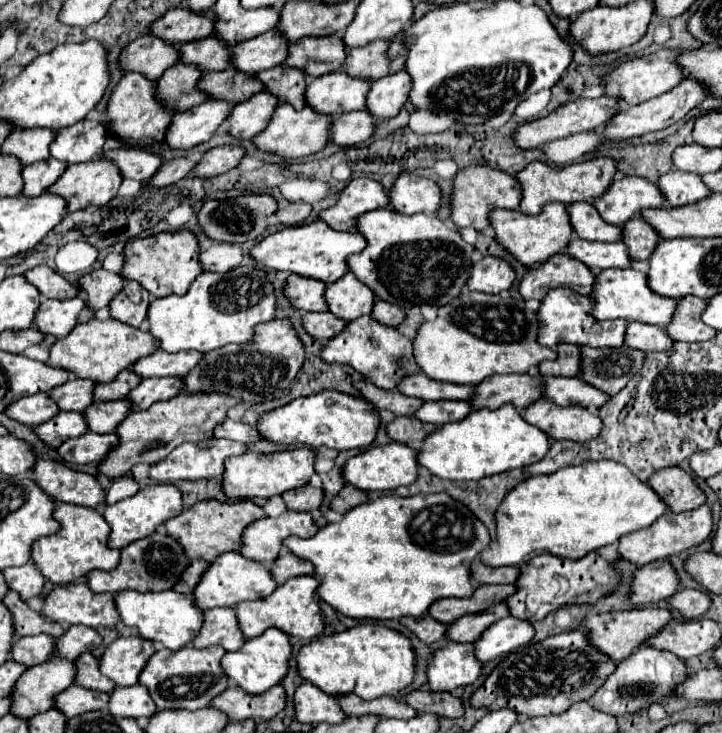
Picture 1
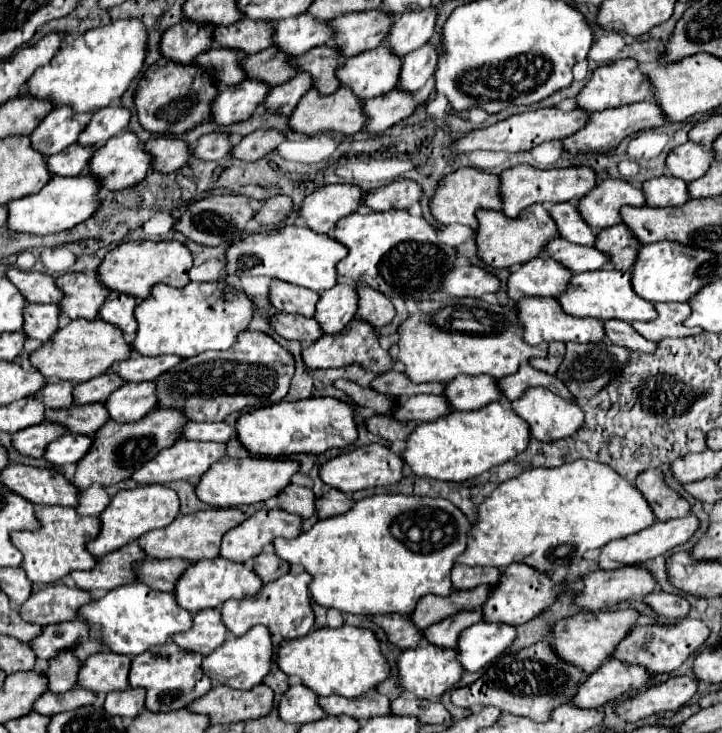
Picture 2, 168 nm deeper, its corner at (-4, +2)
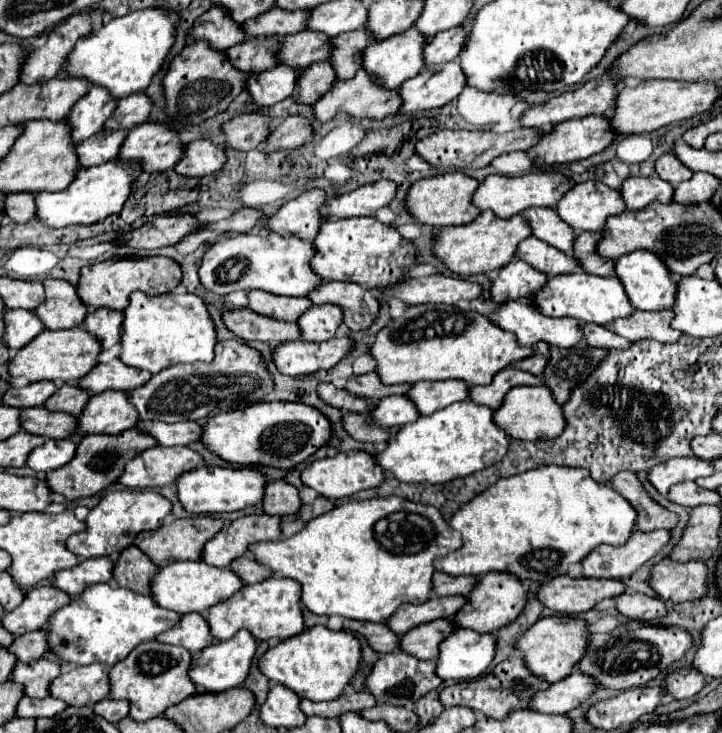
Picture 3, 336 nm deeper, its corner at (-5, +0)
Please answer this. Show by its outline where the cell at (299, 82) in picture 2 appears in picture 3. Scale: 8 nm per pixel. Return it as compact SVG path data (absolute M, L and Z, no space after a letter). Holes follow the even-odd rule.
M328 61L314 63L312 67L304 69L304 73L298 77L294 91L296 103L316 103L316 99L320 99L320 95L324 95L324 91L328 91L328 87L332 87L334 81L336 75L332 75L332 67L328 67Z

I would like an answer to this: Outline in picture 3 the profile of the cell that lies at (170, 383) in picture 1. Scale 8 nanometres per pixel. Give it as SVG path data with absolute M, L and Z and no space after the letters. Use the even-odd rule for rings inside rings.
M104 391L100 395L92 395L84 413L78 417L78 435L116 435L136 427L138 419L138 411L132 407L128 391Z

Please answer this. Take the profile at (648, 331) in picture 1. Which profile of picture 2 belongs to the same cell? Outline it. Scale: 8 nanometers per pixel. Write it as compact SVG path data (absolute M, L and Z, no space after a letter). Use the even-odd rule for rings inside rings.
M611 319L607 323L603 323L605 327L605 335L611 343L631 349L631 351L643 351L643 353L653 353L655 351L655 343L647 341L645 337L641 337L629 323L619 321L619 319Z

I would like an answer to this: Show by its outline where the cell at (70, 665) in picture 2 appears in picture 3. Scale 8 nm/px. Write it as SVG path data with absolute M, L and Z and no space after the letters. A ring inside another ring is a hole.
M38 659L32 663L16 663L12 679L24 685L24 693L30 697L48 697L52 681L60 675L60 663L50 659Z

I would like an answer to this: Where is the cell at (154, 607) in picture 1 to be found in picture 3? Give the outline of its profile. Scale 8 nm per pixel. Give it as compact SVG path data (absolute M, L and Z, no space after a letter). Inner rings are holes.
M98 583L88 587L78 601L72 601L68 607L52 615L50 629L50 651L56 653L62 661L88 665L88 663L106 663L116 665L128 657L136 645L154 641L160 633L172 629L180 621L180 615L160 607L152 597L136 595L128 589L110 583Z

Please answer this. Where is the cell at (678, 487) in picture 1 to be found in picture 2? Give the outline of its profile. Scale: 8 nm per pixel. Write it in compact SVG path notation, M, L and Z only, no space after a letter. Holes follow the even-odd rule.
M647 469L647 471L639 473L639 477L635 479L633 485L643 493L643 497L651 505L657 521L679 519L679 517L689 515L689 503L665 485L659 469Z

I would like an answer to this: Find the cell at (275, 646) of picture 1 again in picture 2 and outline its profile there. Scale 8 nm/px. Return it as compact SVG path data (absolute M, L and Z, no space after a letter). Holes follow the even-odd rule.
M263 625L251 627L245 635L241 637L229 637L215 653L209 653L201 669L207 677L215 677L217 683L229 685L233 689L251 689L263 681L263 677L271 669L271 655L273 655L273 641L269 635L269 629Z

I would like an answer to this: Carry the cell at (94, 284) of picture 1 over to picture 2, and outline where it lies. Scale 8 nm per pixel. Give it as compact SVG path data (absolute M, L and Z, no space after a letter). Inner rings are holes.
M65 273L55 279L55 285L63 293L59 303L61 315L69 319L95 319L107 297L107 289L101 281L83 273Z

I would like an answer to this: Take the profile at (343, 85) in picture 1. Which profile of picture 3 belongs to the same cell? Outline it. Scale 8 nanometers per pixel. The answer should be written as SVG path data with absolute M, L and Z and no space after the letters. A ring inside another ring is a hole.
M412 29L382 41L372 41L364 49L362 67L384 89L396 89L424 69L420 55L424 43L426 39L420 39Z

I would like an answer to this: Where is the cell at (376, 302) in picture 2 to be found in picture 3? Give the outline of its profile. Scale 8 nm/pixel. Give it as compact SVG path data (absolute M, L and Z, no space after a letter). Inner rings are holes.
M326 281L320 289L308 293L314 305L336 303L344 311L344 323L350 331L366 331L380 313L380 303L372 297L366 287L356 283Z

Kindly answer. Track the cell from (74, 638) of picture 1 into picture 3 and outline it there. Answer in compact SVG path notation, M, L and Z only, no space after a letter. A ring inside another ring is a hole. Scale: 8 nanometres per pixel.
M38 629L38 631L30 631L28 635L20 635L14 639L8 651L12 651L24 663L38 661L48 653L48 631Z

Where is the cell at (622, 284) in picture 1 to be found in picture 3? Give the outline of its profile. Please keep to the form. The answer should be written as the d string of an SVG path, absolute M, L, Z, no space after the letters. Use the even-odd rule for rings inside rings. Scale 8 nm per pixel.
M576 271L572 275L556 275L550 277L548 283L532 297L536 307L550 317L574 317L580 321L592 321L600 325L610 325L616 319L628 317L634 313L634 307L628 301L624 285L616 275L600 277L584 271Z

